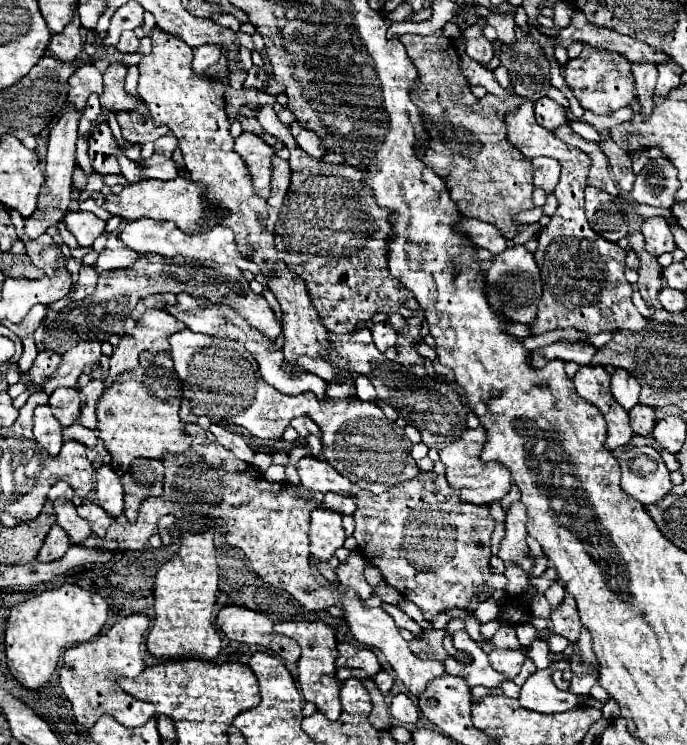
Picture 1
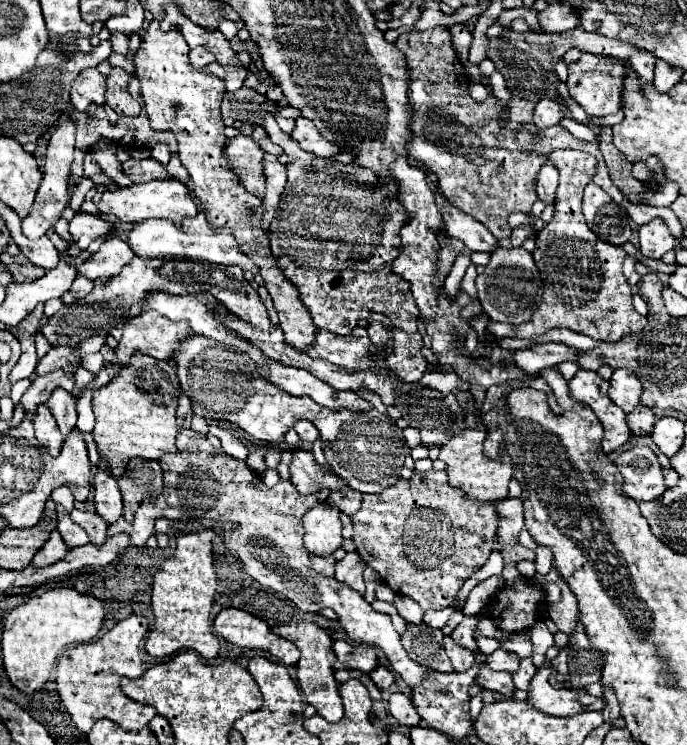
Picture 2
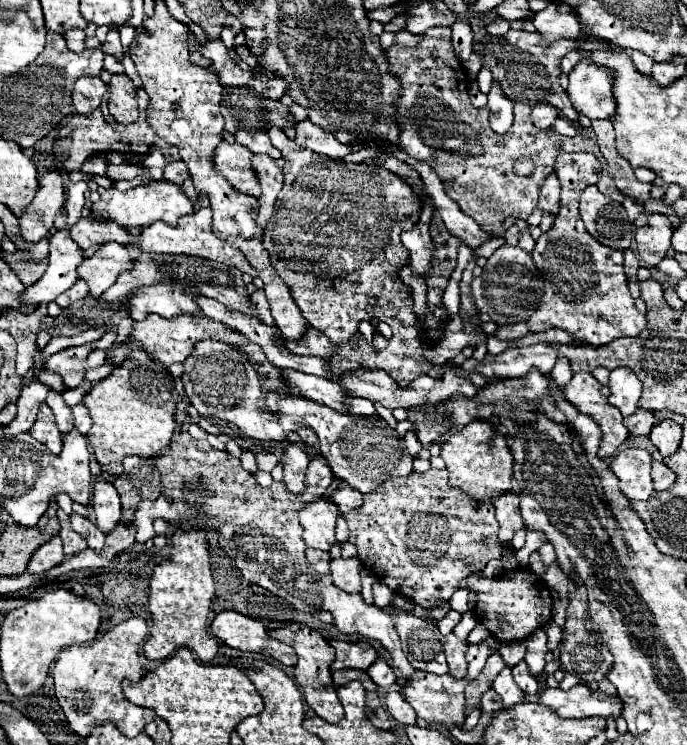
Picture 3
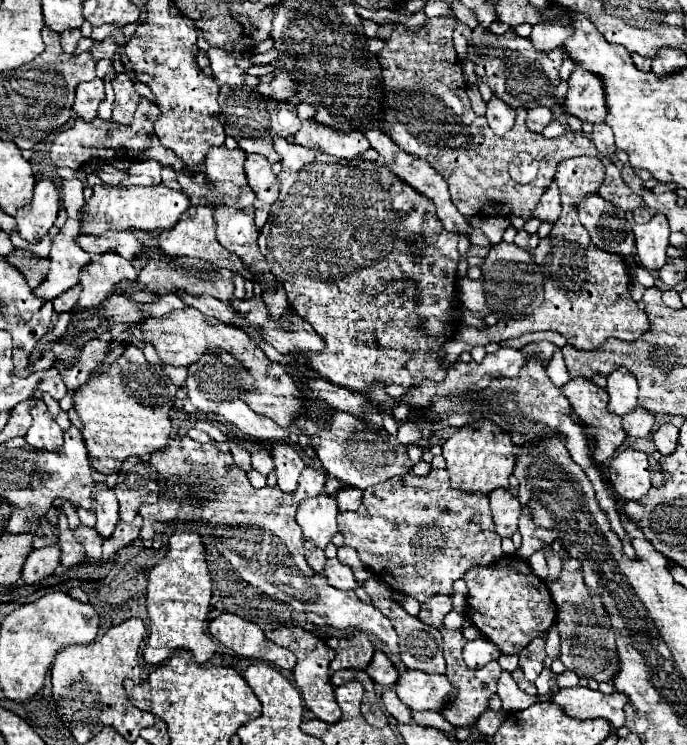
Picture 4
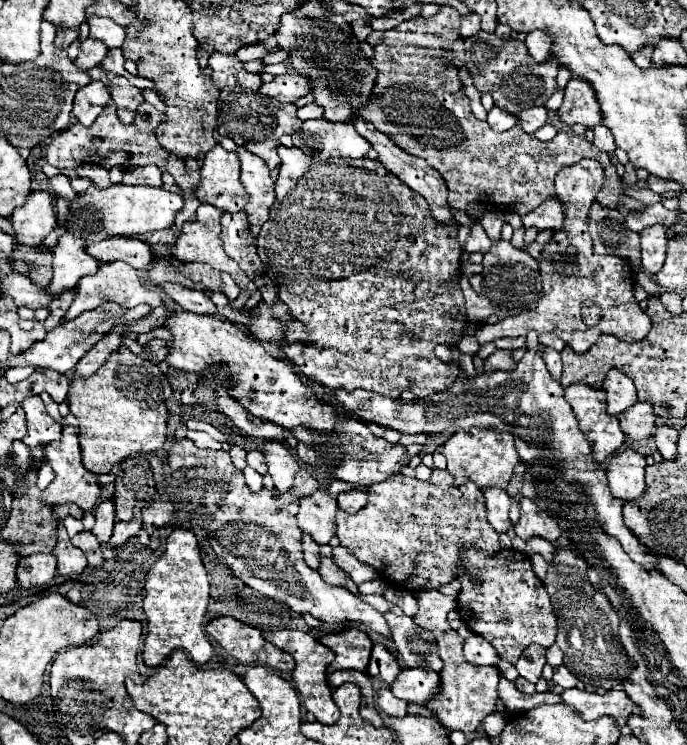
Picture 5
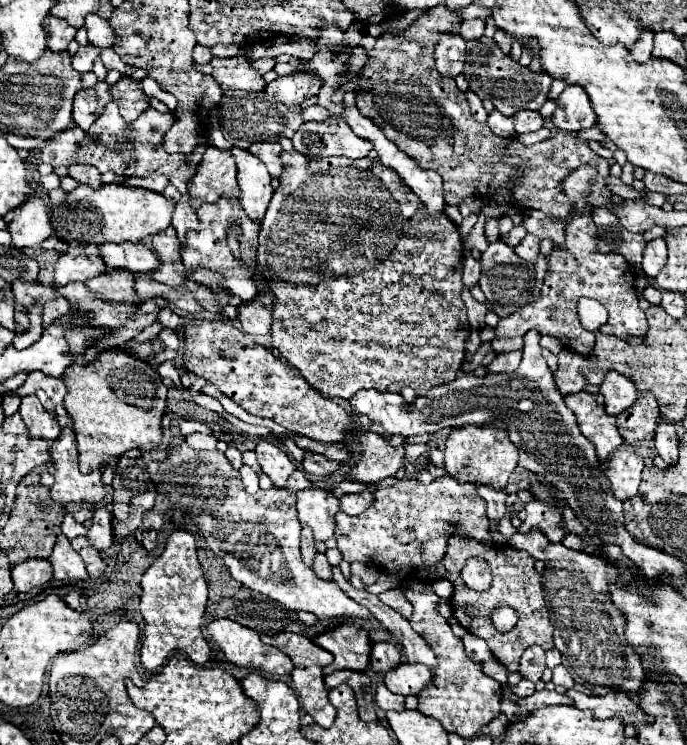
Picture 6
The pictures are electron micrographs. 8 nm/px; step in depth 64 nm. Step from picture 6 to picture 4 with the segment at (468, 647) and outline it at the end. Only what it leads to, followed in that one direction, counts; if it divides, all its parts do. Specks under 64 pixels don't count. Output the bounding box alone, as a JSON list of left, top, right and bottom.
[462,638,500,668]

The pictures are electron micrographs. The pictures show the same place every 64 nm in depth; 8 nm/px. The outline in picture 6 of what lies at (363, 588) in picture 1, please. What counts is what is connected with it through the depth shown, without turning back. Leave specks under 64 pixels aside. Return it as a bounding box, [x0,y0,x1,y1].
[312,552,332,580]

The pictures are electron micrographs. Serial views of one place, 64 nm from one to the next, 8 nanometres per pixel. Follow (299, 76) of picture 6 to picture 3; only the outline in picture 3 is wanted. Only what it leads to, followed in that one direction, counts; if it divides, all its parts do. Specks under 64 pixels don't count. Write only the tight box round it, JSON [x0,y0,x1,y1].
[250,76,288,100]

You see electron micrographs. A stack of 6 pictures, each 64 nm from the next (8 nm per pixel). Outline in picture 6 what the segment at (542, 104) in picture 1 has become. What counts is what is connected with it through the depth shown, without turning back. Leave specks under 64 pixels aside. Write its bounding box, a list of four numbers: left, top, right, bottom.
[514,110,542,134]

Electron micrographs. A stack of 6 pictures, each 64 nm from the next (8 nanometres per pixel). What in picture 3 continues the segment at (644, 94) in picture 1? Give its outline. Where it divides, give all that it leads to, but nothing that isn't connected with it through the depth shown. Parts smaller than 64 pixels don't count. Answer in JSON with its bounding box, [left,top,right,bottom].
[632,52,654,76]

